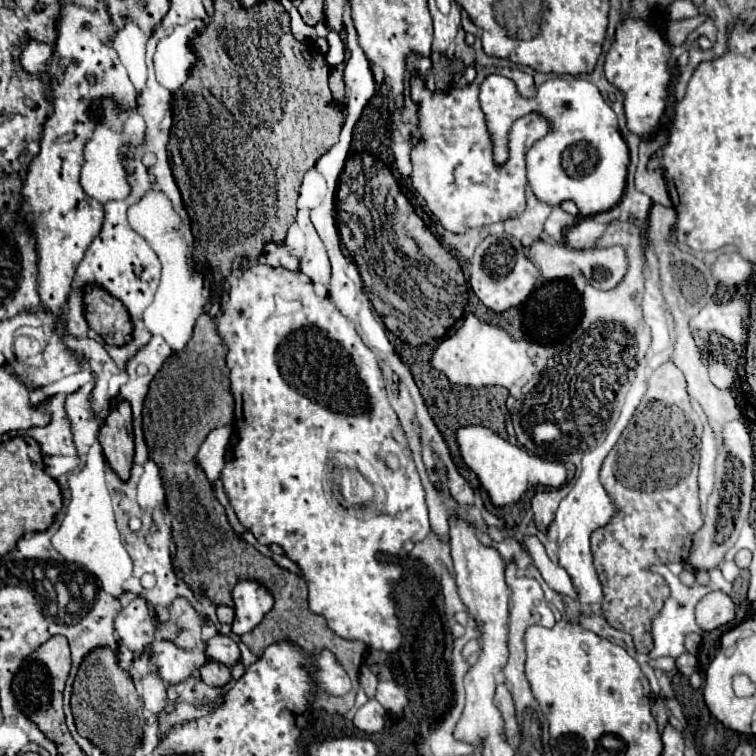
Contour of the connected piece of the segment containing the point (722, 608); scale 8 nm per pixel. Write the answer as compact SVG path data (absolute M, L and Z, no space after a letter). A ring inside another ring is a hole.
M710 591L696 605L696 621L704 631L712 631L734 619L734 603L724 591Z

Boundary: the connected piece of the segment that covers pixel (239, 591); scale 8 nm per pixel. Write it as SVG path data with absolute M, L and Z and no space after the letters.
M242 579L234 587L232 597L234 597L234 611L236 611L232 631L236 635L244 635L252 631L274 605L274 597L270 589L258 583L256 579Z

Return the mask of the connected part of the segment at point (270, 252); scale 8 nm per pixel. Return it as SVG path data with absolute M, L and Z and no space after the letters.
M266 243L264 245L264 257L266 263L272 267L288 267L288 269L298 269L298 261L296 257L290 253L286 243Z

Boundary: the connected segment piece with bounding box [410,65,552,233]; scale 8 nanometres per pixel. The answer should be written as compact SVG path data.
M484 67L472 83L454 87L450 91L432 91L418 71L410 77L410 97L418 105L418 135L412 139L412 187L424 197L428 209L436 215L440 225L452 233L466 233L472 227L514 219L526 209L526 153L528 149L550 133L552 121L542 113L530 113L514 121L508 133L508 161L498 165L494 161L494 143L486 127L484 111L480 109L478 91L486 75L506 73L516 81L522 97L534 97L536 85L532 75L508 67Z

